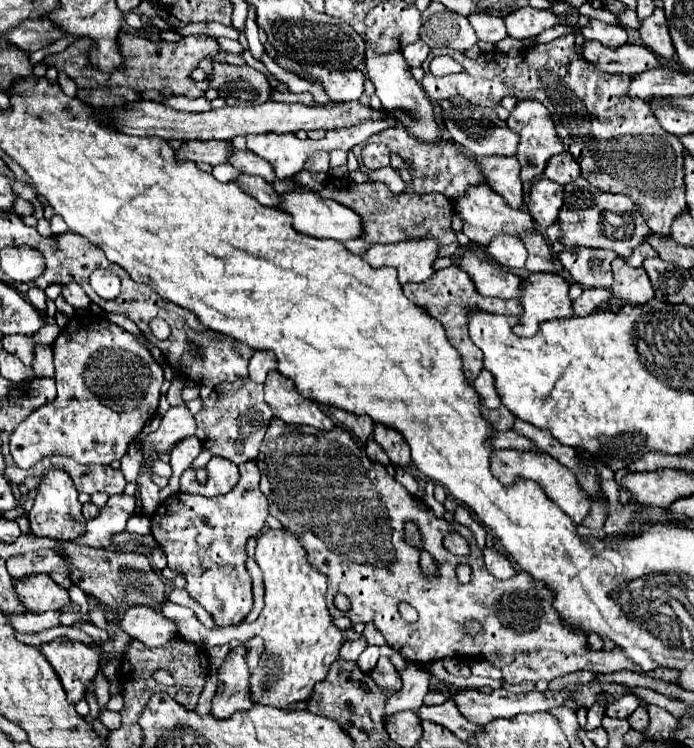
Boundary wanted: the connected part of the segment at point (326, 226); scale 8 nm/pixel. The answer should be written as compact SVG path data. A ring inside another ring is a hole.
M284 192L280 194L276 208L292 216L292 228L296 232L312 236L312 238L330 238L330 240L346 242L362 234L362 220L358 218L358 214L354 214L354 210L334 200L323 199L314 192Z

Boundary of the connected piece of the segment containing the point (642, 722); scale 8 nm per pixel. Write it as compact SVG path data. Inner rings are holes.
M636 708L636 710L632 712L632 716L628 718L628 722L630 722L630 726L632 726L634 730L646 732L646 728L648 728L648 724L650 724L650 718L648 718L648 712L646 712L646 710Z

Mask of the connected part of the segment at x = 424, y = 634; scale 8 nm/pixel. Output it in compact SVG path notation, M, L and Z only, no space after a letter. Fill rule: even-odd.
M272 418L258 452L256 464L260 468L262 480L260 490L264 492L270 514L280 520L280 524L298 536L306 558L314 570L328 578L328 610L338 616L346 616L352 624L372 622L376 630L386 638L386 642L398 650L406 660L414 664L430 664L436 660L488 660L498 666L504 674L504 682L538 682L554 680L556 676L570 674L576 670L590 670L590 662L584 662L584 652L590 650L588 636L562 622L560 614L554 610L554 594L548 586L534 580L530 574L518 572L510 580L496 580L484 566L482 550L476 546L476 540L470 528L462 524L450 524L444 518L436 518L434 512L420 500L406 492L382 464L372 462L364 446L346 430L334 428L330 432L312 428L312 426L290 426L280 418ZM412 520L422 530L424 550L434 552L434 562L438 566L436 578L426 578L420 568L420 550L410 550L404 542L404 522ZM448 532L458 532L470 542L470 556L454 556L444 546L442 540ZM468 564L472 568L472 578L468 584L460 584L456 578L456 566ZM336 594L346 594L352 602L350 612L340 612L334 606ZM406 602L418 610L418 622L408 624L398 612L398 604ZM466 620L478 620L484 624L484 630L478 636L466 636L462 624Z

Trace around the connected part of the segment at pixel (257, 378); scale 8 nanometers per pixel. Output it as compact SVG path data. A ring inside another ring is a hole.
M258 350L252 360L250 360L250 378L254 382L266 382L266 376L268 372L272 370L278 370L276 366L276 358L272 360L272 352L264 352L264 350Z

